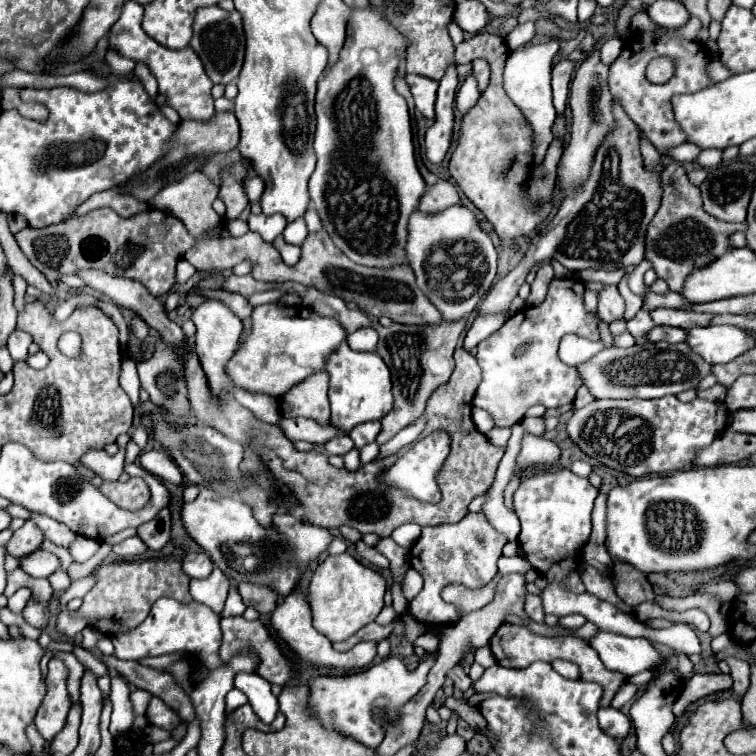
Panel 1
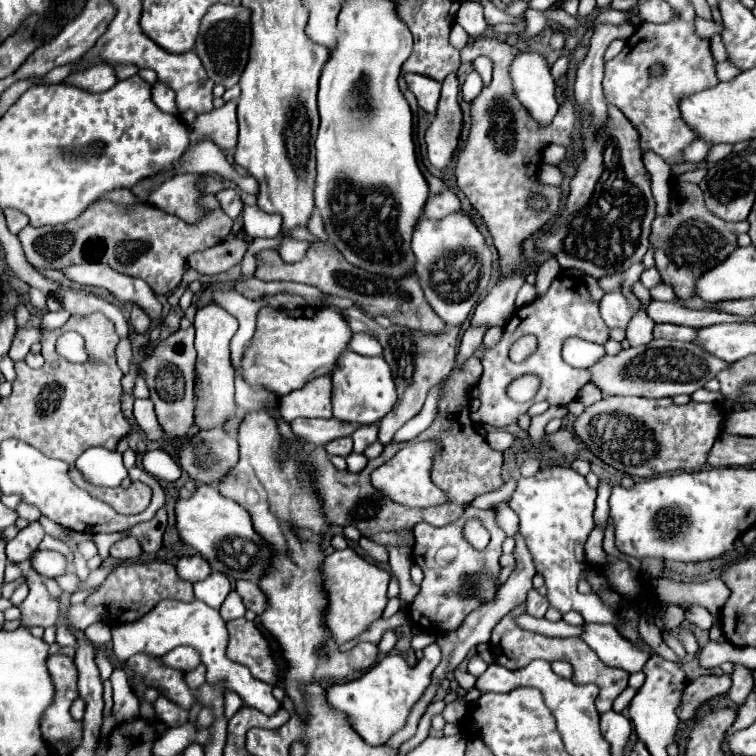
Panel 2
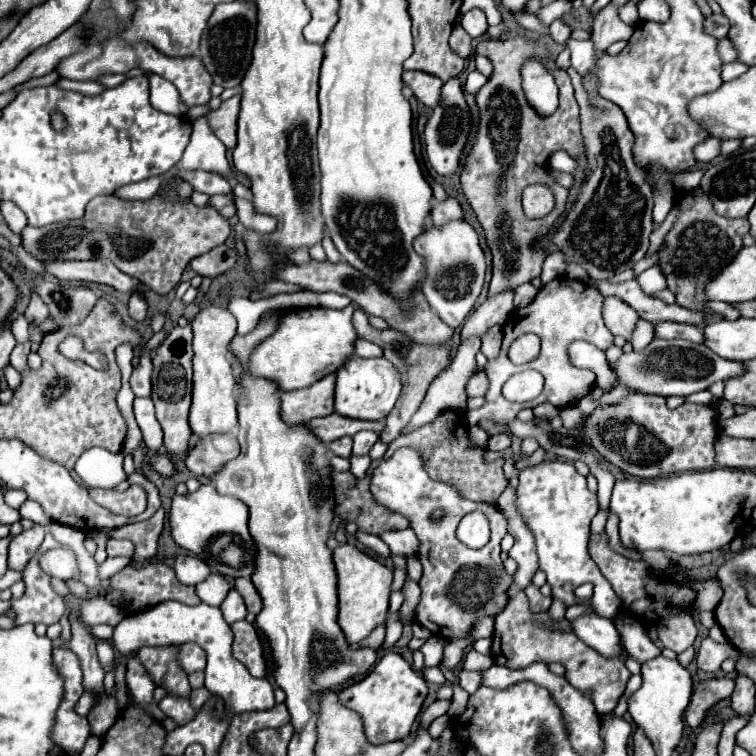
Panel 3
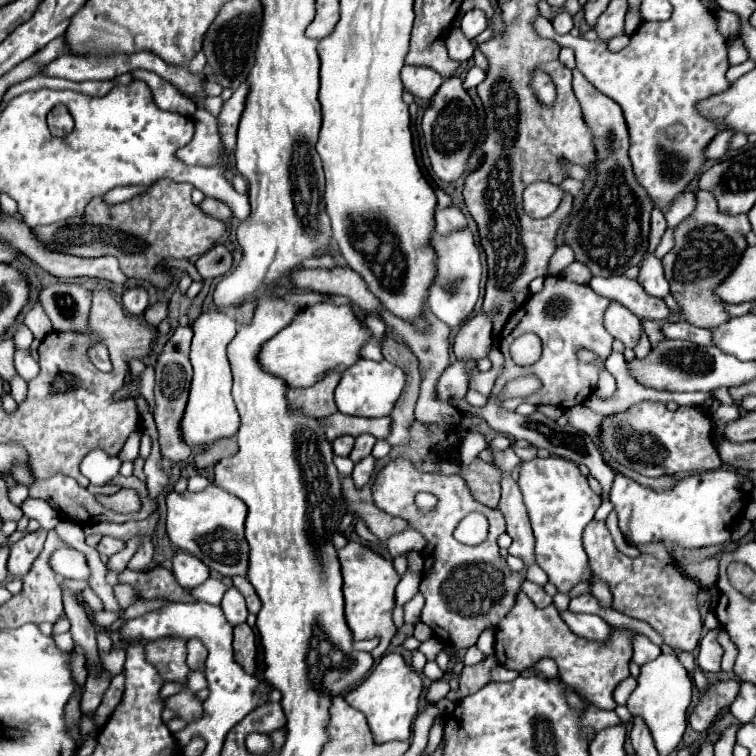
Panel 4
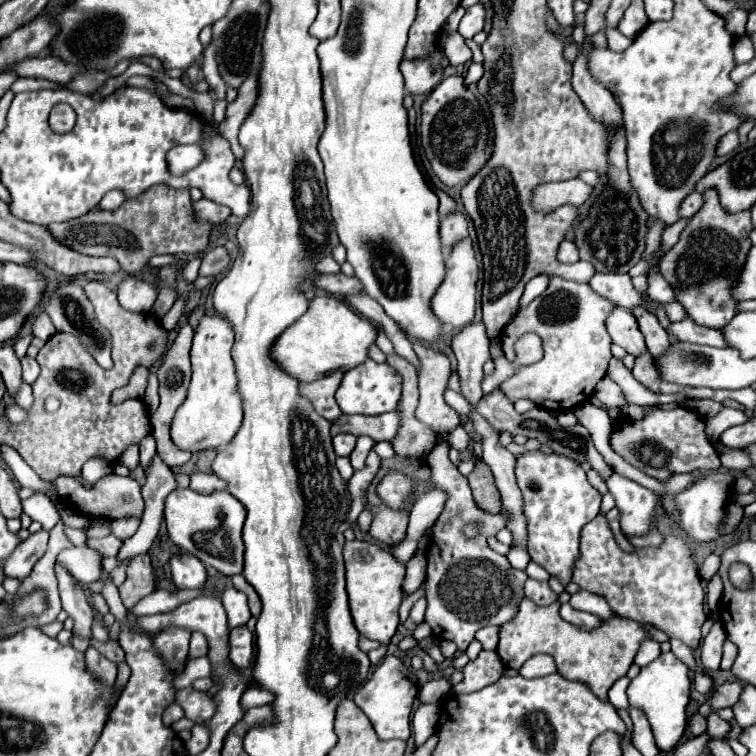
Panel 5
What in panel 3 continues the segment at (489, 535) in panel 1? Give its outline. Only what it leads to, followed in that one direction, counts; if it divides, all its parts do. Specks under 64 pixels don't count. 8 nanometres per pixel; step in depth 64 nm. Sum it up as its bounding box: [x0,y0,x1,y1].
[370,448,512,640]

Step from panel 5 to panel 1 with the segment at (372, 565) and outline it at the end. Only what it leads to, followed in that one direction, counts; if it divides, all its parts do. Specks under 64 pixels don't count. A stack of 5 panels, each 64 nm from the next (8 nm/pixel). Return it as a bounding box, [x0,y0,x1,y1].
[308,552,386,642]

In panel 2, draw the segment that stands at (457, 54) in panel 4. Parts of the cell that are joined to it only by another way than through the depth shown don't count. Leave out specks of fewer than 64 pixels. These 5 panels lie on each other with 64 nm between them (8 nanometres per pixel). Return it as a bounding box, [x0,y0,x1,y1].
[450,24,470,50]

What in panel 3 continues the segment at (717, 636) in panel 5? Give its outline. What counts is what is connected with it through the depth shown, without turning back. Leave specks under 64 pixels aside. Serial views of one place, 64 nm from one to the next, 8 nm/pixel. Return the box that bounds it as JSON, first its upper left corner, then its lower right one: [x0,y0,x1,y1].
[696,636,738,672]

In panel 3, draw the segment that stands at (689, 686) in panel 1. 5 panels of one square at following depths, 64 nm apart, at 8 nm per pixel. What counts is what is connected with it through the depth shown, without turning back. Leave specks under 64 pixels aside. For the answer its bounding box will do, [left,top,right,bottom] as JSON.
[686,678,734,728]

